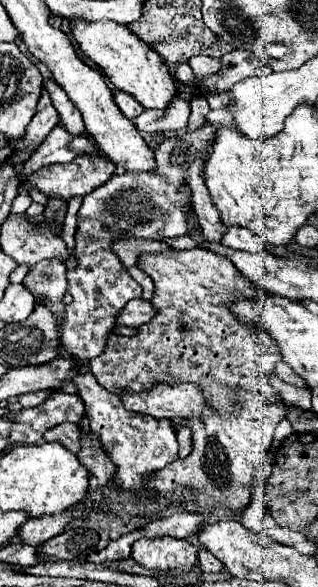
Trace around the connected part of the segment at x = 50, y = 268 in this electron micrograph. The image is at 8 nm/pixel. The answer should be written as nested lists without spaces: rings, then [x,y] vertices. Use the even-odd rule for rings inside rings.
[[[39,261],[31,267],[29,275],[25,277],[23,285],[35,295],[45,299],[49,305],[49,311],[57,317],[61,323],[63,313],[63,295],[67,291],[67,279],[65,279],[65,265],[63,261]]]

